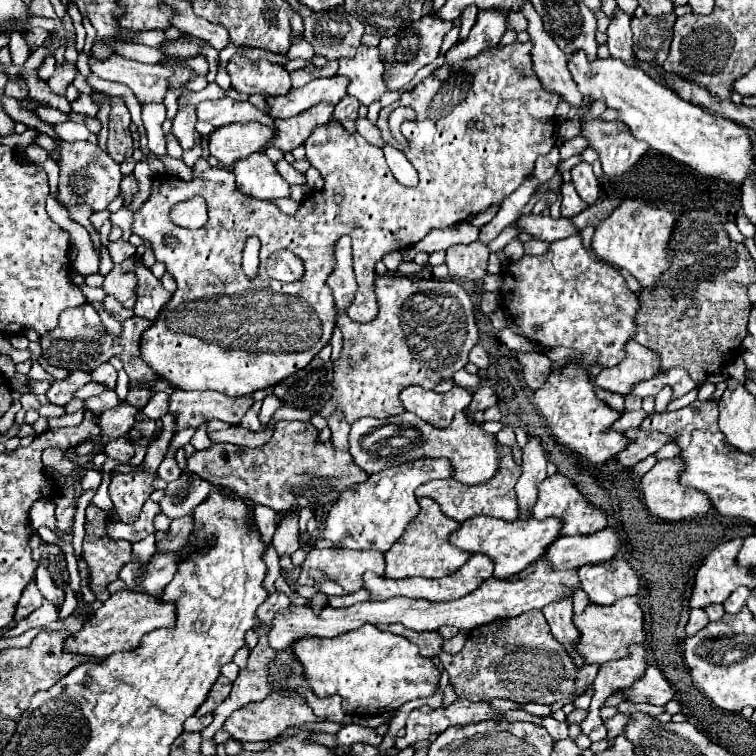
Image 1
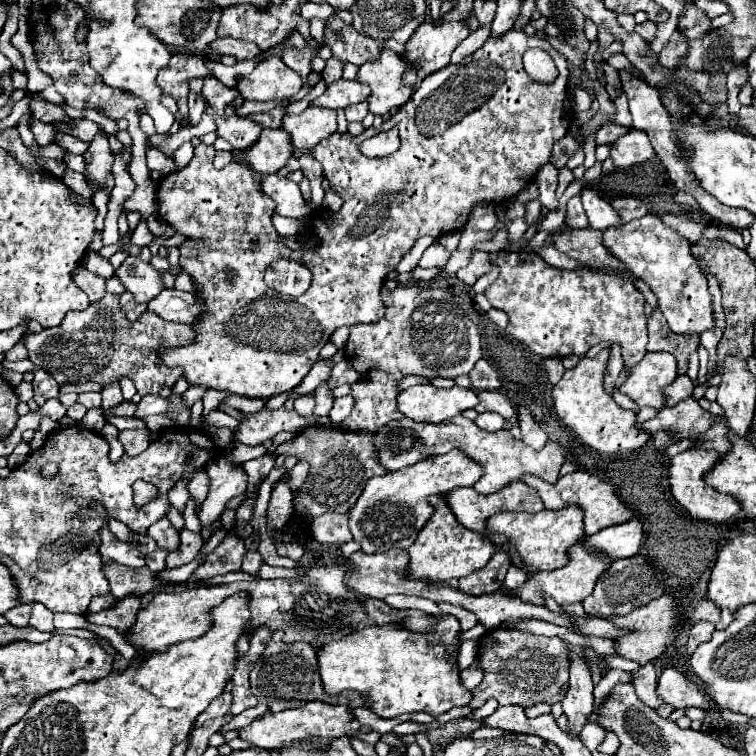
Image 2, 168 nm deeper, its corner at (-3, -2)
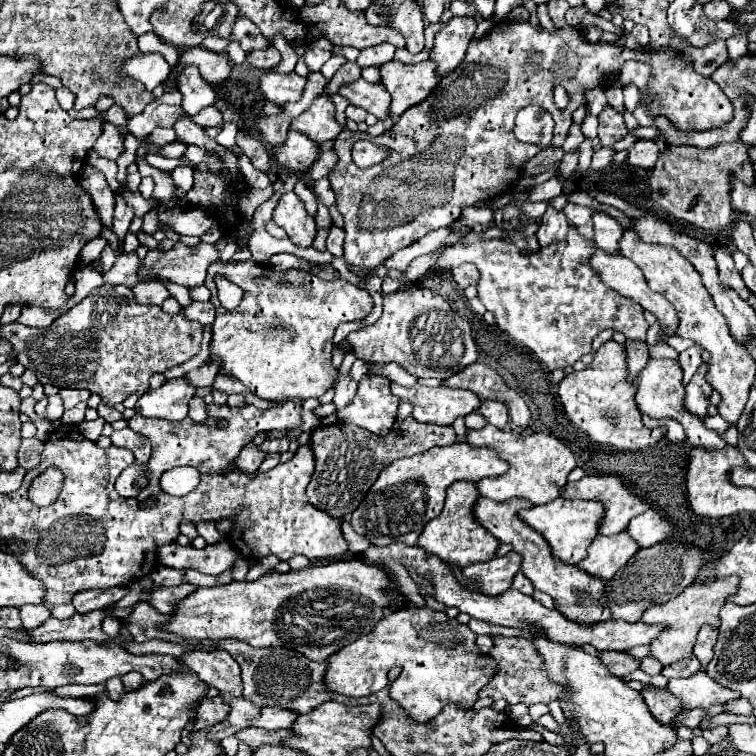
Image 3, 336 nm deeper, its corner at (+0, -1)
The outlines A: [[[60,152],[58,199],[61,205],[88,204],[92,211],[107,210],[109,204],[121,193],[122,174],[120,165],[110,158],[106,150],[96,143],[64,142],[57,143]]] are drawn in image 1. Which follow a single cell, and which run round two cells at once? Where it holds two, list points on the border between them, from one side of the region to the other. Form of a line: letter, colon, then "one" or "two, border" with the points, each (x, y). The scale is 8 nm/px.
A: one

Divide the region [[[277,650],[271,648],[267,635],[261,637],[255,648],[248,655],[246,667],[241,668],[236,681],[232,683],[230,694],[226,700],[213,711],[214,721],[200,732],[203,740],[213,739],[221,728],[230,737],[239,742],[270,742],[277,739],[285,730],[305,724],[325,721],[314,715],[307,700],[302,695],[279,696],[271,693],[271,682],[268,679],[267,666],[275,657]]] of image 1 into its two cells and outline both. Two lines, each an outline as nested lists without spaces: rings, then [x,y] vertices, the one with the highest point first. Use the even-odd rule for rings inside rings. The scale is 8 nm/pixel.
[[[267,635],[261,637],[255,648],[250,651],[246,667],[241,668],[238,678],[232,683],[228,698],[213,711],[214,721],[200,732],[203,740],[213,739],[232,712],[246,704],[260,703],[271,693],[267,666],[275,657],[276,651],[271,648]]]
[[[269,693],[260,703],[246,704],[246,706],[232,712],[222,728],[230,734],[231,738],[241,743],[270,742],[279,738],[288,728],[323,721],[325,721],[324,718],[314,715],[314,711],[309,708],[307,700],[302,695],[284,697],[277,695],[277,693]]]

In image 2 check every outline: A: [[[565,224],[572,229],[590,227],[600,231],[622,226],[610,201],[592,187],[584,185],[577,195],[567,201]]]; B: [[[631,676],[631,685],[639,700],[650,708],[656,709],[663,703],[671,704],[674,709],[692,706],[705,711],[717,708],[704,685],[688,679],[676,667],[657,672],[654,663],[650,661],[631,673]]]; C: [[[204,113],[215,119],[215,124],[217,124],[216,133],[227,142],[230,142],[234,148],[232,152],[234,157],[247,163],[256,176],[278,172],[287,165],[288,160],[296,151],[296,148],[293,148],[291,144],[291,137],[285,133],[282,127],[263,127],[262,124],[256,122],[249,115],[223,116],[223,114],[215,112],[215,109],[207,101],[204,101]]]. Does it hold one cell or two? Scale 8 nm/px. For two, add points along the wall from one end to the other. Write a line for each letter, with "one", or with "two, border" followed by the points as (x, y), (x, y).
A: two, border (580, 193), (579, 197), (589, 226)
B: two, border (659, 672), (655, 692), (664, 702)
C: two, border (264, 127), (257, 139), (248, 148), (234, 150)

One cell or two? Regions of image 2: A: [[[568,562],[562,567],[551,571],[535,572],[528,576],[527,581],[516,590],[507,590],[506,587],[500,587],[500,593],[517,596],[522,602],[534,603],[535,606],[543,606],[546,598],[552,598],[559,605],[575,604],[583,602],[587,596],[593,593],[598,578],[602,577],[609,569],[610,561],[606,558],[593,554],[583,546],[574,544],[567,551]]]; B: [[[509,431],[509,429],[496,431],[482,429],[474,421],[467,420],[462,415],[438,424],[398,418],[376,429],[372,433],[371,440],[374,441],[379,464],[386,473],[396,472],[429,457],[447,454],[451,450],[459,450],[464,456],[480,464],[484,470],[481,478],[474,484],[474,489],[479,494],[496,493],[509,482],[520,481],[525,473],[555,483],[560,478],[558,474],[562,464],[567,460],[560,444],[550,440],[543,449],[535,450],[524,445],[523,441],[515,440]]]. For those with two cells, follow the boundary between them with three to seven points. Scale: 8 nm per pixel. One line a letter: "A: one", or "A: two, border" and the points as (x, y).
A: one
B: one

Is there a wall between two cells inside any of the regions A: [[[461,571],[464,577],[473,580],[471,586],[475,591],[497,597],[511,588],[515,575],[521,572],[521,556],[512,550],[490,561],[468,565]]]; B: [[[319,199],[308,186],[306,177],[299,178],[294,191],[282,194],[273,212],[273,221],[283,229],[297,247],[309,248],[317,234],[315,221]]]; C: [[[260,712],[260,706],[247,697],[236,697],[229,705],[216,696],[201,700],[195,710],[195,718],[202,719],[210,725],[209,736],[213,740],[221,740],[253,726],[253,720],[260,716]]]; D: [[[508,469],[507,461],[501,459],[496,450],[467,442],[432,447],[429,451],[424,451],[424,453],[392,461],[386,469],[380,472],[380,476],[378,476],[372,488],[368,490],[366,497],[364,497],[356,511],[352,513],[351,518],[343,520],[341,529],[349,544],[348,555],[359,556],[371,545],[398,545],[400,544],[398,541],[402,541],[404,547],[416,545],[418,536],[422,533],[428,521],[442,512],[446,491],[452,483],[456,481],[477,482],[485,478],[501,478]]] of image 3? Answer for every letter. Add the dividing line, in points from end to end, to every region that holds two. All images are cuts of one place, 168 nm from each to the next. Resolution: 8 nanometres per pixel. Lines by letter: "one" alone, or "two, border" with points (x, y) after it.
A: one
B: two, border (292, 192), (300, 199), (304, 208), (313, 216)
C: two, border (230, 705), (228, 716), (223, 721), (210, 726)
D: two, border (350, 519), (351, 526), (371, 544)

